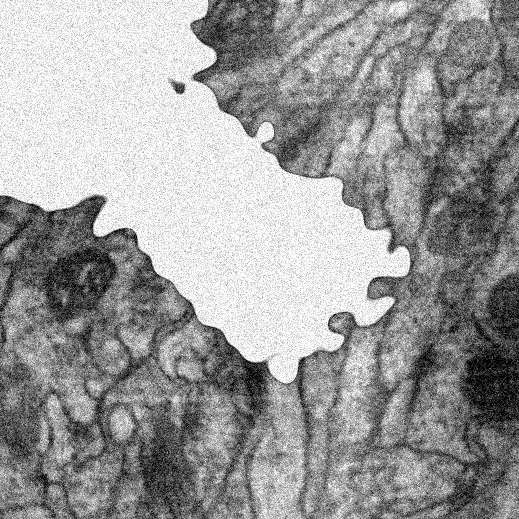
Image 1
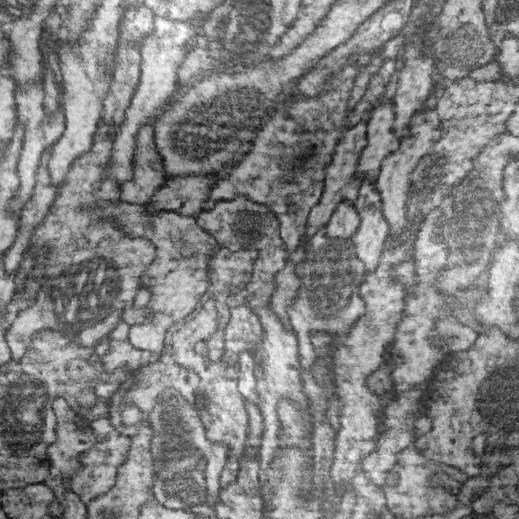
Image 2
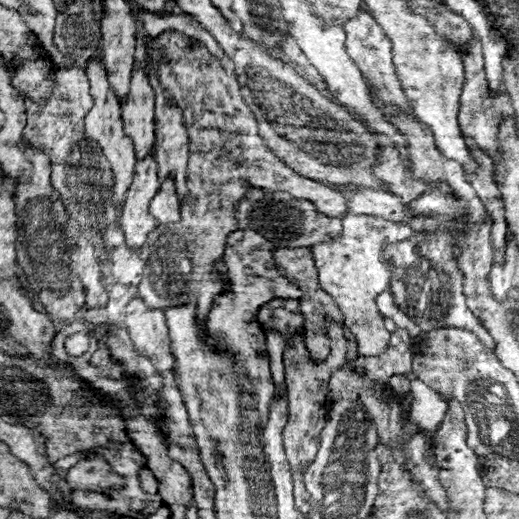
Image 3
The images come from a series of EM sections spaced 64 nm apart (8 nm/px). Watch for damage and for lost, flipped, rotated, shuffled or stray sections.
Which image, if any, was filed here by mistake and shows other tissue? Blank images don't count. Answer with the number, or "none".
none

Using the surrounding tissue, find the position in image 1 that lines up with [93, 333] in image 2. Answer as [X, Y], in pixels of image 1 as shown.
[84, 319]

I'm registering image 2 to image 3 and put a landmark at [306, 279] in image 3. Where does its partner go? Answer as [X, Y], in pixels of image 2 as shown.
[223, 284]

